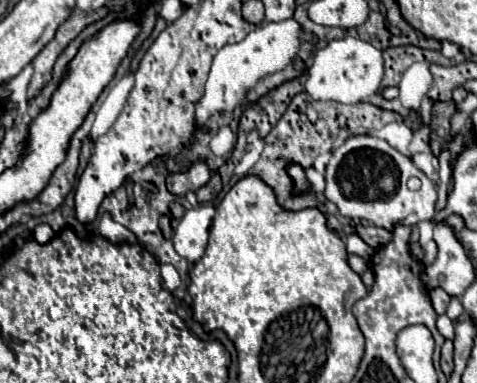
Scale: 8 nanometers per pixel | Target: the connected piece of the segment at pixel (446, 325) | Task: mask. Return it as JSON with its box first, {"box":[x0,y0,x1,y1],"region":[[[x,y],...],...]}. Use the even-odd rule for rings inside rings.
{"box":[437,315,453,339],"region":[[[439,315],[437,319],[437,329],[439,333],[445,337],[445,339],[453,339],[453,321],[447,317],[447,315]]]}

